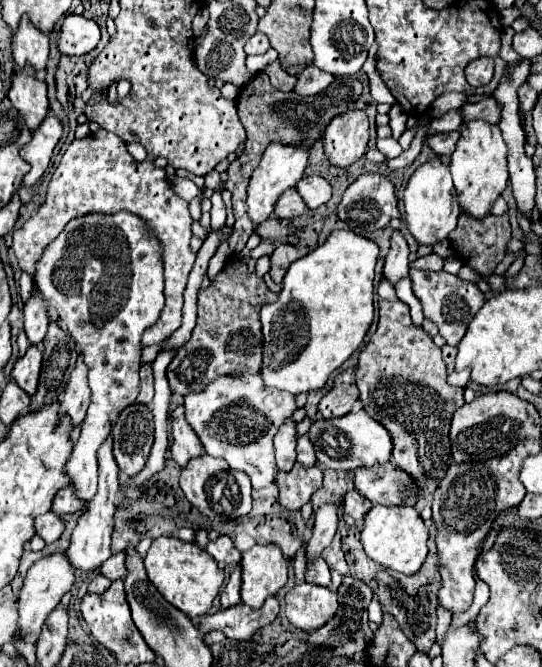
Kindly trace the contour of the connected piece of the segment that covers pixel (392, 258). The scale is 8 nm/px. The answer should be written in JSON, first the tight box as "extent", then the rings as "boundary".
{"extent":[384,230,410,284],"boundary":[[[394,230],[392,238],[390,238],[390,252],[384,262],[384,276],[392,284],[396,284],[400,278],[408,276],[408,266],[410,266],[408,256],[410,256],[410,250],[408,250],[406,238],[402,236],[400,230]]]}

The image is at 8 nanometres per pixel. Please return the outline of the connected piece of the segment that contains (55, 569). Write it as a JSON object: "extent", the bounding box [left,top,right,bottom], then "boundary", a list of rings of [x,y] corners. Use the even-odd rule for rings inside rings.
{"extent":[18,552,74,638],"boundary":[[[64,552],[44,556],[38,562],[34,562],[28,568],[28,574],[24,578],[24,586],[22,586],[20,596],[18,596],[18,612],[20,612],[18,634],[38,638],[46,616],[58,606],[60,598],[72,588],[72,584],[74,584],[74,568],[70,566],[70,560],[66,558]]]}

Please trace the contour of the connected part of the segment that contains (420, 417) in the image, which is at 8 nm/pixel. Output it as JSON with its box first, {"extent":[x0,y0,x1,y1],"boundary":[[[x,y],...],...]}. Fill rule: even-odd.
{"extent":[356,300,464,496],"boundary":[[[380,300],[378,306],[380,306],[378,328],[370,338],[370,342],[360,352],[356,368],[356,386],[360,390],[360,400],[364,404],[364,410],[376,422],[382,422],[382,426],[386,426],[386,430],[390,430],[394,438],[392,462],[402,470],[406,470],[416,480],[422,496],[430,496],[452,462],[448,430],[454,410],[458,410],[464,404],[462,396],[464,388],[456,388],[446,382],[446,364],[442,360],[442,352],[438,346],[434,346],[432,336],[428,336],[420,326],[414,326],[408,304],[400,300],[392,302]]]}

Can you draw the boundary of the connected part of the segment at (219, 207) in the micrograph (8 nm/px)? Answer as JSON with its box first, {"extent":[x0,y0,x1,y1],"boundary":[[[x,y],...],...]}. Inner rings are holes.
{"extent":[210,190,226,230],"boundary":[[[215,190],[211,196],[212,207],[210,210],[211,230],[218,230],[225,225],[226,221],[226,208],[222,200],[222,193],[219,190]]]}

